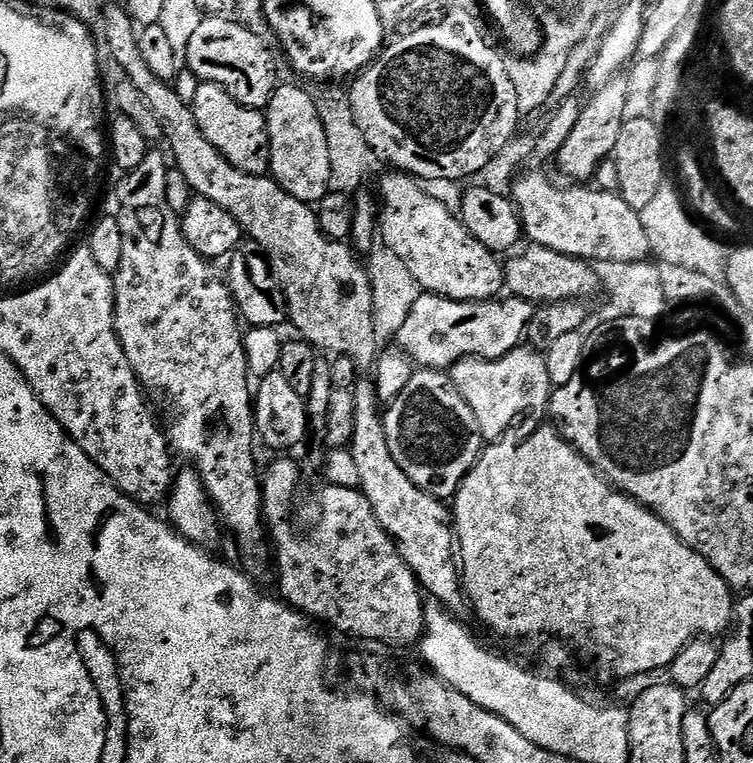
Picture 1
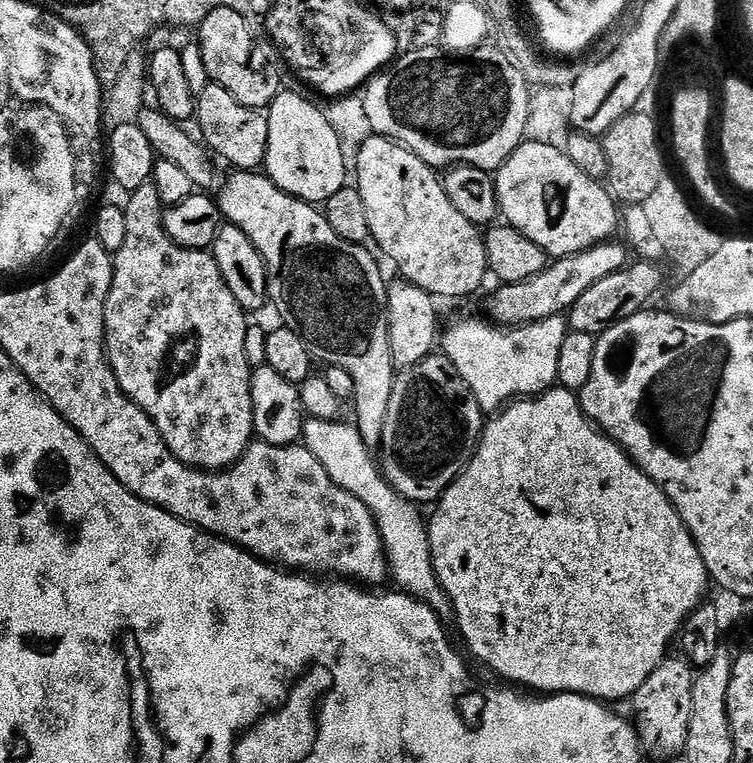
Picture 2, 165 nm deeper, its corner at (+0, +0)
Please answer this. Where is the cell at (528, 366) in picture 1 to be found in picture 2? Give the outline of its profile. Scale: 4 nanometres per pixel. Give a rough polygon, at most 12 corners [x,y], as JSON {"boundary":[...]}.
{"boundary":[[564,316],[442,332],[485,414],[557,383]]}

